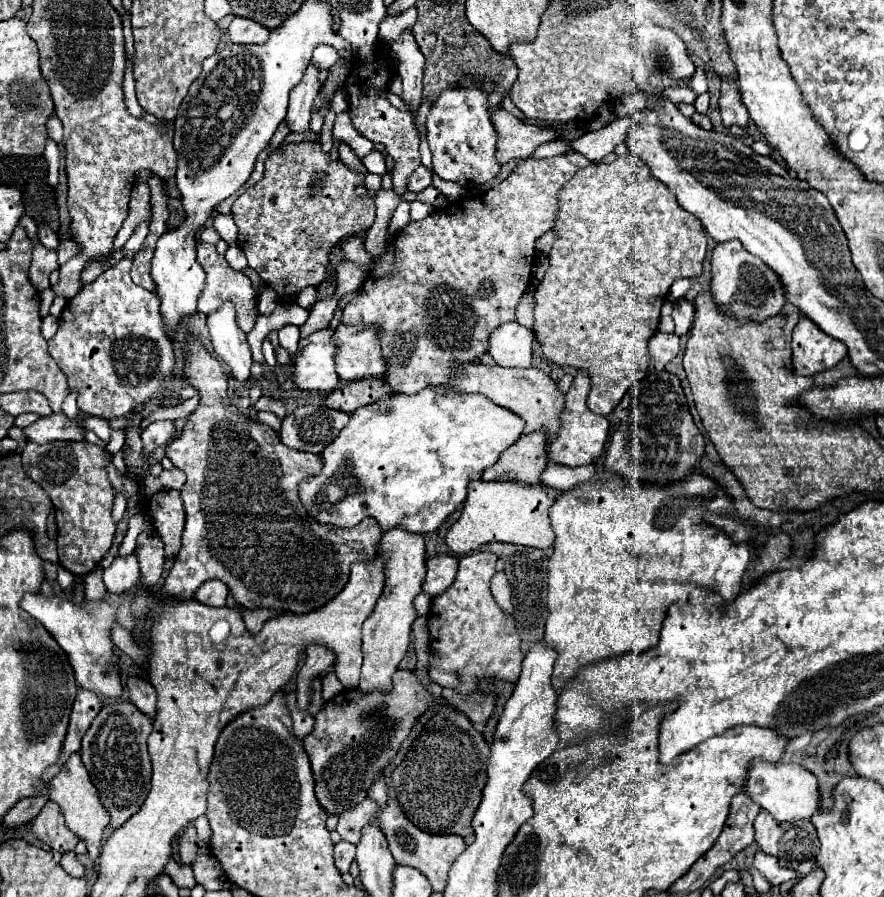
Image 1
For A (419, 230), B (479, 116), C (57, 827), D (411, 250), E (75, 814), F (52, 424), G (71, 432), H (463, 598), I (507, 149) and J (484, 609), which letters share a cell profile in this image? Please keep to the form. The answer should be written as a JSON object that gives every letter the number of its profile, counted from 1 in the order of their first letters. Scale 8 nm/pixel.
{"A":1,"B":2,"C":3,"D":1,"E":4,"F":5,"G":5,"H":6,"I":7,"J":6}

